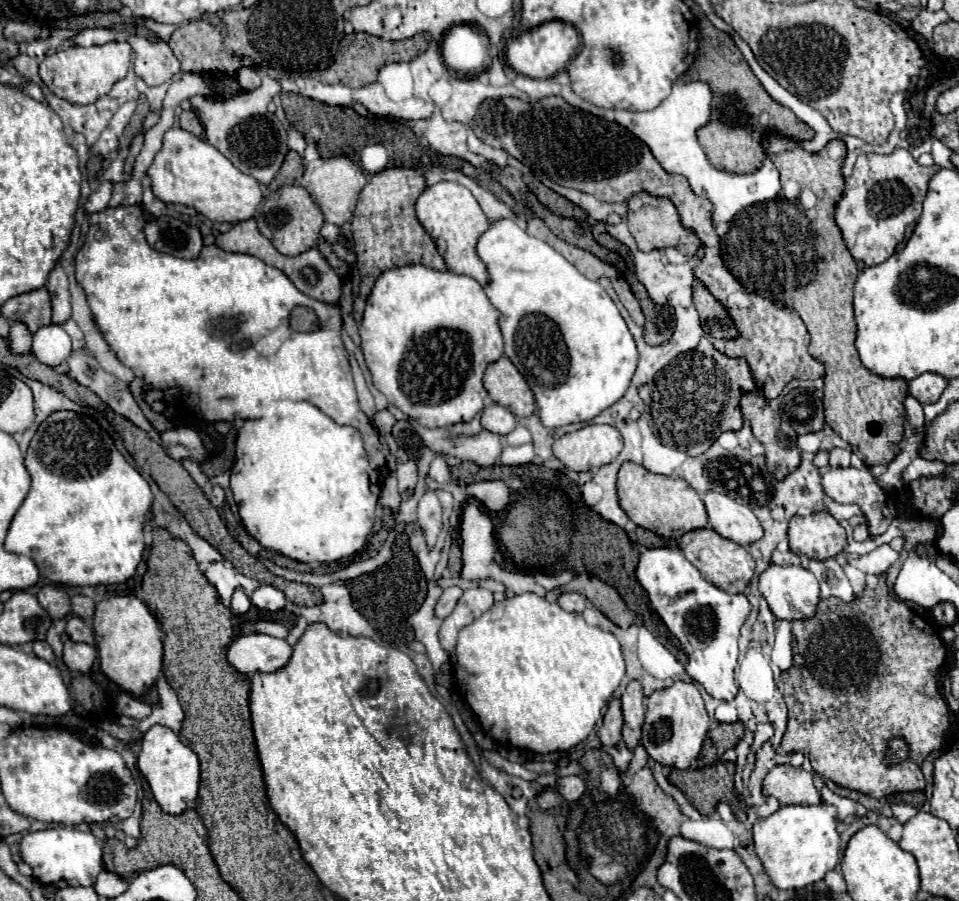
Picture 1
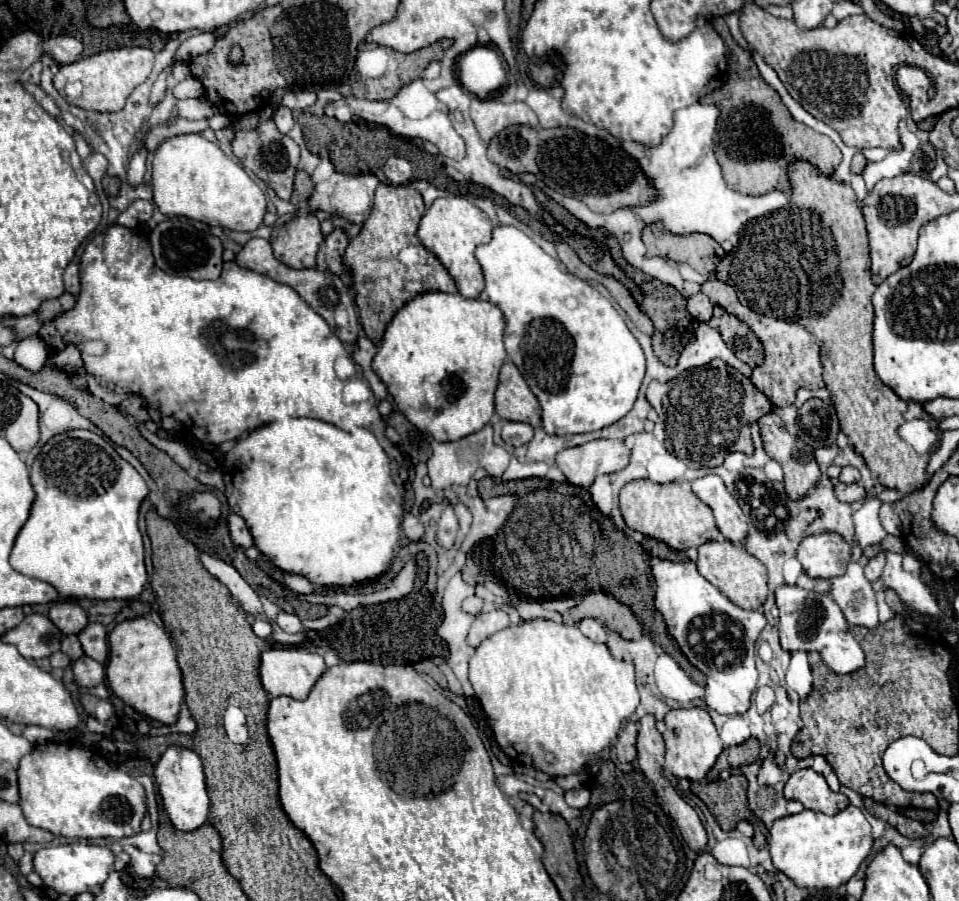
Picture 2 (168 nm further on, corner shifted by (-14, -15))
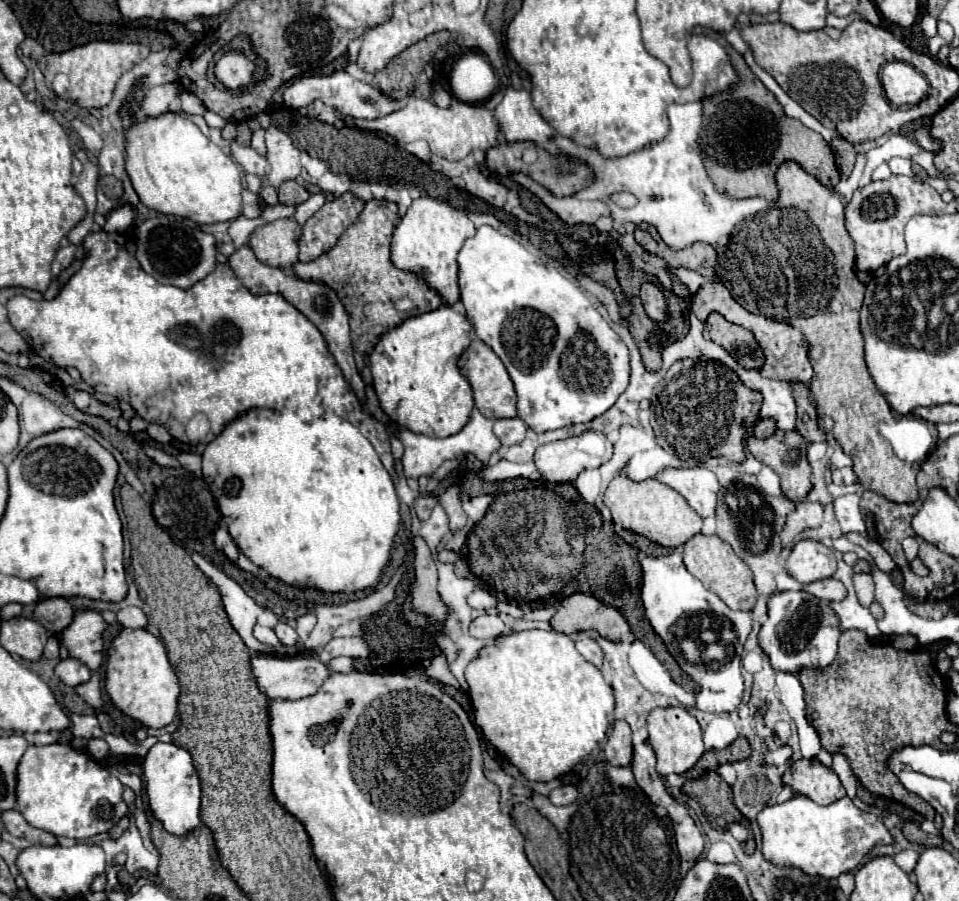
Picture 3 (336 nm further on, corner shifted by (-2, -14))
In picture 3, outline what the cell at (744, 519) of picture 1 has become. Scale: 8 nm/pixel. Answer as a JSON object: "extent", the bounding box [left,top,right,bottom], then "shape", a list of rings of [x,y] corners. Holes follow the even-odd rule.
{"extent":[656,467,720,517],"shape":[[[702,467],[666,469],[658,473],[656,479],[676,489],[700,517],[716,515],[716,501],[718,501],[720,485],[712,471],[702,469]]]}

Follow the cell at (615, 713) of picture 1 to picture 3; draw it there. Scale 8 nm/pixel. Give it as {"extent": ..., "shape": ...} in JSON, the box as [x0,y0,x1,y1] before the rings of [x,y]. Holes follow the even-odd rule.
{"extent":[604,721,632,765],"shape":[[[616,721],[612,725],[612,733],[604,747],[606,759],[610,765],[630,765],[632,759],[632,739],[630,725],[626,721]]]}

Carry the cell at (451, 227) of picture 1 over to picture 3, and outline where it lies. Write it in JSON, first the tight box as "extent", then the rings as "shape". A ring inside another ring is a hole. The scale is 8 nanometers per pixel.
{"extent":[392,197,476,305],"shape":[[[420,197],[412,201],[406,215],[396,225],[392,237],[392,263],[398,269],[414,271],[420,275],[430,287],[434,287],[446,305],[456,305],[460,301],[458,287],[458,251],[468,237],[476,235],[474,223],[460,209],[454,209],[446,201],[438,201],[432,197]]]}

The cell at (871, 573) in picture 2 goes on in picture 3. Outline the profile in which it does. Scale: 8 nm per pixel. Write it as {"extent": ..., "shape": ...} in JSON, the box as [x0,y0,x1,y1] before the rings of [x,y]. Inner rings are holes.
{"extent":[854,573,874,607],"shape":[[[854,573],[854,589],[864,607],[870,607],[874,601],[874,581],[870,573]]]}

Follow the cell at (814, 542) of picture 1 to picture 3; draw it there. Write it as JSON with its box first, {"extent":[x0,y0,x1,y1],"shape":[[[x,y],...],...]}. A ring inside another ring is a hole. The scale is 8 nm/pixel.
{"extent":[786,539,836,583],"shape":[[[804,539],[798,541],[786,563],[788,573],[800,583],[812,583],[818,579],[828,579],[836,571],[834,551],[820,541]]]}

